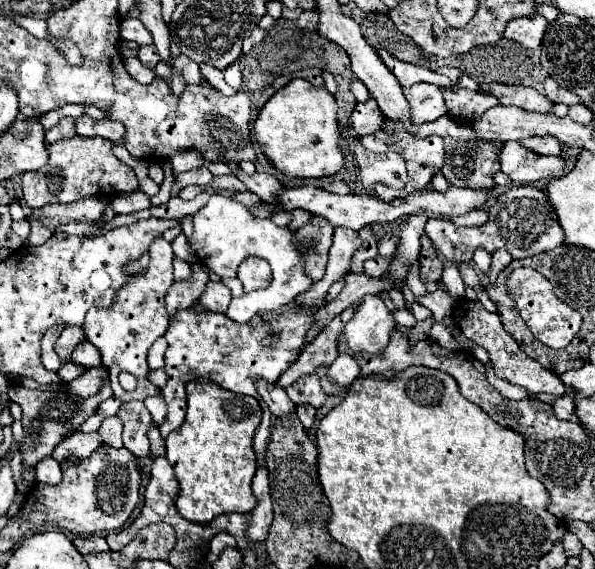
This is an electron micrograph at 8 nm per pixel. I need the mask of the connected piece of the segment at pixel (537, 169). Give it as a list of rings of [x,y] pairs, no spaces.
[[[508,141],[500,153],[500,169],[514,183],[534,183],[544,177],[556,177],[564,167],[564,157],[538,155],[520,145],[520,141]]]

